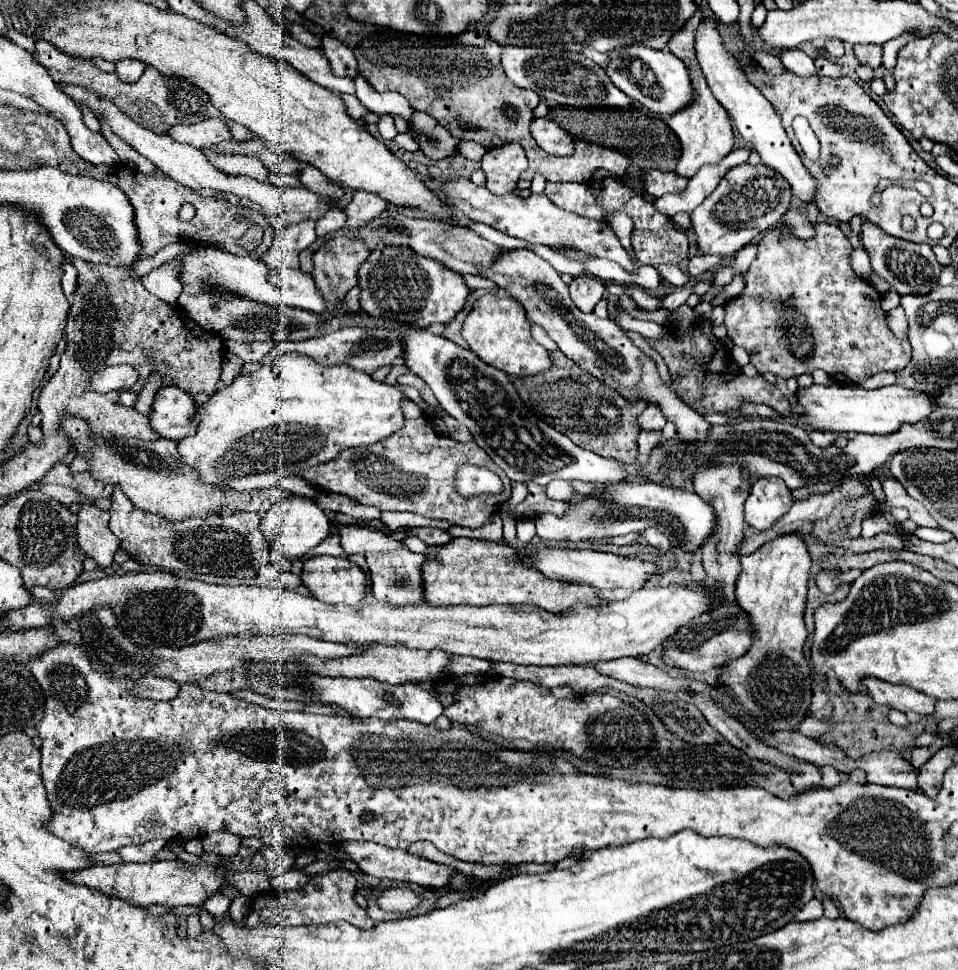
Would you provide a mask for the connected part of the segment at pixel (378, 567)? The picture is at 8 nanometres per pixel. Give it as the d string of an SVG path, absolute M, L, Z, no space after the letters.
M396 549L390 553L368 553L366 555L370 573L372 573L372 595L378 601L386 601L394 607L410 607L426 603L422 597L422 565L426 563L424 555L412 553L408 549Z

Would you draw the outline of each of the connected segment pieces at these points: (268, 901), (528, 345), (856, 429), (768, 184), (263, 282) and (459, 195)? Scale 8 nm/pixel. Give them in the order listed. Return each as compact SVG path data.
M338 869L336 873L328 873L328 877L312 877L302 889L284 891L278 897L272 895L256 895L252 899L250 911L262 917L262 923L268 925L308 925L308 923L336 923L348 921L356 927L370 929L374 921L366 915L366 911L354 901L356 879L350 871Z
M490 293L480 297L464 321L462 337L468 343L470 351L474 351L482 361L504 371L506 375L528 377L546 371L552 365L548 351L532 339L530 321L520 303L514 299L500 299Z
M812 385L798 395L798 403L804 409L804 419L812 429L834 431L834 433L876 433L890 435L896 433L904 423L924 421L934 409L936 393L904 389L902 385L890 385L874 391L860 389L858 385L838 385L832 387Z
M742 163L726 171L720 185L702 205L692 211L692 229L698 237L698 253L734 255L754 237L780 223L792 199L790 185L772 167L758 163Z
M198 247L196 251L184 255L180 259L180 283L184 287L184 293L190 295L202 295L206 291L220 291L234 297L242 297L248 301L258 301L266 305L288 305L298 307L314 313L324 313L326 305L320 293L314 289L314 281L308 273L302 273L300 269L286 269L286 271L272 271L264 265L264 261L252 259L252 257L236 257L232 253L226 253L218 247Z
M458 179L458 181L446 183L442 187L442 191L446 193L448 203L458 207L458 211L464 213L468 219L490 225L490 227L494 227L494 229L510 235L510 237L518 237L518 239L524 239L530 243L542 243L542 245L548 245L548 247L558 249L558 251L566 251L566 249L584 251L584 253L594 255L594 257L612 259L628 271L636 269L632 265L628 253L624 251L624 247L620 247L618 235L612 231L612 227L608 223L594 221L594 219L588 219L588 217L582 217L576 213L568 213L568 211L556 207L544 195L530 195L528 199L520 199L514 193L494 195L486 187L476 187L468 179Z

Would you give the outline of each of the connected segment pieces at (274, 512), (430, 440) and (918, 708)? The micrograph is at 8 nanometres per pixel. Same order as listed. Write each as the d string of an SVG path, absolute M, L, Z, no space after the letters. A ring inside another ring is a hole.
M288 493L276 505L272 505L272 509L264 515L260 529L274 549L280 549L288 559L294 561L306 555L316 545L320 545L330 535L330 521L314 499Z
M410 399L404 401L402 409L406 425L400 431L380 443L344 449L334 461L304 469L302 477L318 489L346 495L362 505L374 505L380 511L410 511L430 519L448 519L454 525L470 529L484 525L510 497L508 477L474 441L458 443L450 437L438 435L430 419L426 419L420 407L414 405ZM462 463L476 463L494 471L502 479L502 493L462 497L456 491L456 471Z
M864 677L862 683L864 683L868 695L878 705L886 705L890 709L898 709L898 711L904 711L904 713L914 711L914 713L920 713L920 715L930 715L934 711L936 699L924 697L922 693L916 693L914 689L908 689L904 685L886 683L886 681L876 679L876 677Z

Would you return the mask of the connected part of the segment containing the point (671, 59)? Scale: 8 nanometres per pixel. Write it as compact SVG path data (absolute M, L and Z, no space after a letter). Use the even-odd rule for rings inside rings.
M628 45L628 49L616 49L616 53L610 53L608 57L610 57L610 65L606 73L612 79L612 83L622 93L636 99L652 113L670 117L692 103L694 87L688 69L670 51L654 51L654 49L644 49L642 45Z

